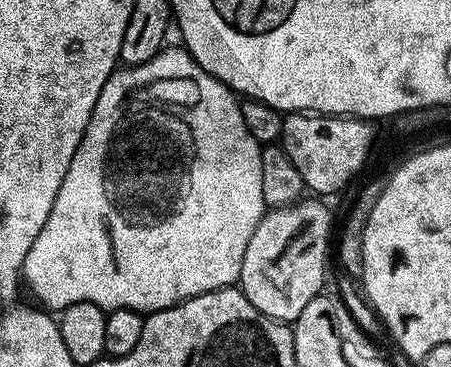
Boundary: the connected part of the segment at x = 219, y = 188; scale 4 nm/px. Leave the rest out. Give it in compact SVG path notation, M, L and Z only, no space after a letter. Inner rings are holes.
M161 49L150 62L114 70L107 84L103 84L103 92L99 92L99 100L91 112L91 120L87 124L83 140L75 156L71 156L71 168L67 168L67 176L63 176L63 184L59 187L59 196L55 196L55 204L51 204L47 224L43 224L43 232L35 236L35 244L31 244L31 252L27 252L25 257L24 285L29 285L34 296L41 300L40 305L50 311L60 312L76 302L90 302L106 312L166 310L186 302L188 298L234 285L240 279L243 252L247 252L247 244L251 244L251 236L255 236L255 228L267 209L263 198L260 164L263 146L247 130L238 95L224 86L218 78L199 68L188 50L169 49Z

